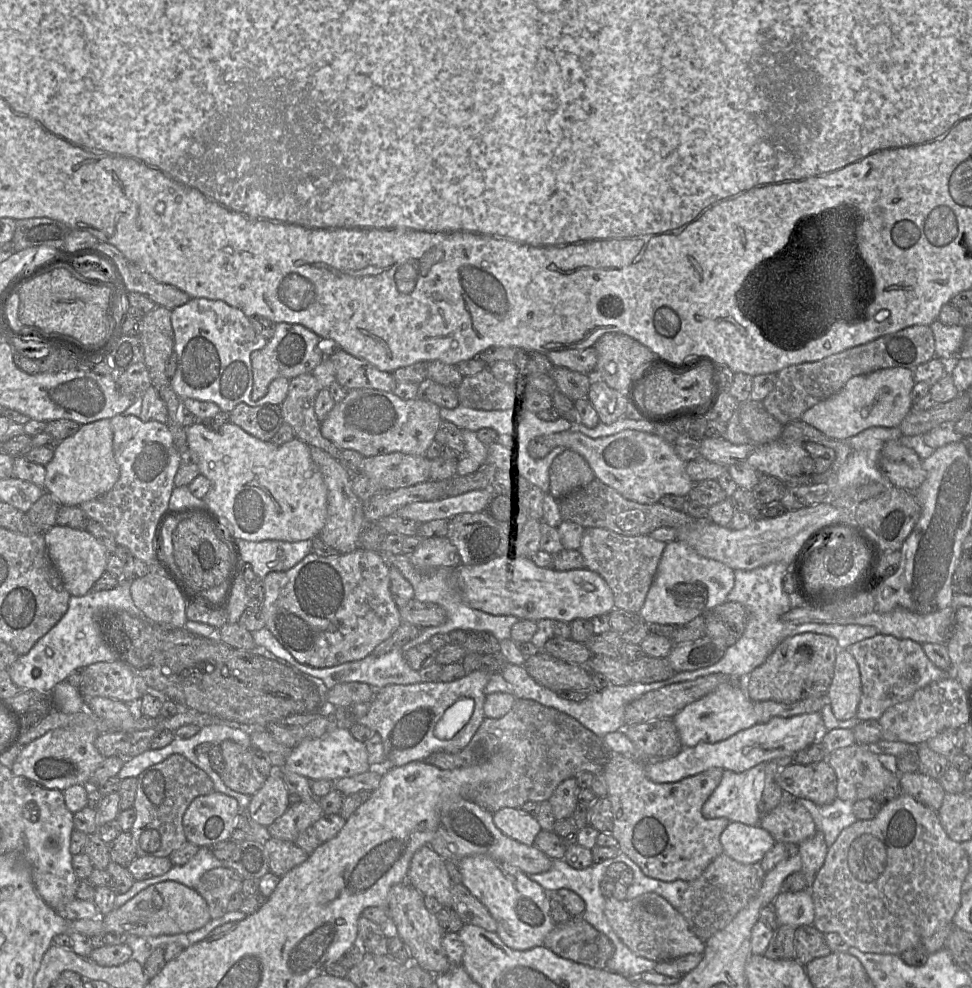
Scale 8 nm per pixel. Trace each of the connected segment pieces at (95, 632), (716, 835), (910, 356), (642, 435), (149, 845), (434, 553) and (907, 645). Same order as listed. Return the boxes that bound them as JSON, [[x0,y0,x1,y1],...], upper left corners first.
[[7,580,143,694],[601,750,730,882],[761,325,935,425],[543,429,694,504],[130,754,214,857],[410,537,461,572],[846,633,953,721]]

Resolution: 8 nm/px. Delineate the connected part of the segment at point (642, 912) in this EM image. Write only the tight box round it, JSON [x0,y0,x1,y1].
[604,892,705,962]

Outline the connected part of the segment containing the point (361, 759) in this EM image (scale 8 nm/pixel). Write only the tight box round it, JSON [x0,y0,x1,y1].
[283,725,370,780]

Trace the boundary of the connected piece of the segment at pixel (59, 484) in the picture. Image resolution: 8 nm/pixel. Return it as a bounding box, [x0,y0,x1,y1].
[44,419,119,506]

